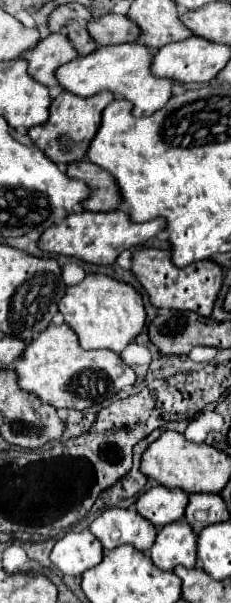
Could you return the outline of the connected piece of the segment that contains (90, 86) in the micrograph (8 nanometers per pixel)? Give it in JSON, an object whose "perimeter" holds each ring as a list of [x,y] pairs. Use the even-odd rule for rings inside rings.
{"perimeter":[[[139,41],[99,47],[85,57],[77,57],[57,69],[57,79],[65,91],[71,91],[79,97],[91,97],[101,91],[119,93],[133,103],[135,117],[159,111],[173,95],[173,81],[163,81],[163,77],[151,77],[151,49],[147,49],[147,45]]]}

